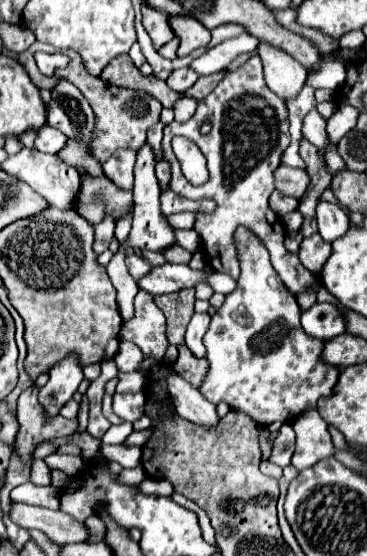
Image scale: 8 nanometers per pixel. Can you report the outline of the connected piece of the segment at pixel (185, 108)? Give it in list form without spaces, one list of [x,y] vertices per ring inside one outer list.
[[[182,98],[174,104],[174,120],[186,122],[188,118],[192,118],[194,110],[196,110],[196,100],[194,98]]]

